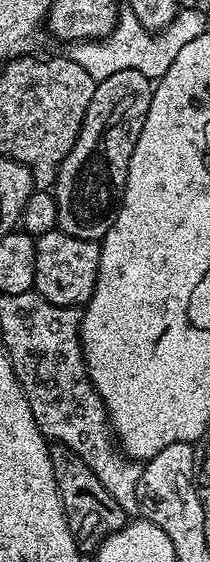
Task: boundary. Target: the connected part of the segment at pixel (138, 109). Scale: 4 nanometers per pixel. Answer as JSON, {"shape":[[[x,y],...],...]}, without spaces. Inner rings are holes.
{"shape":[[[118,70],[118,74],[110,74],[110,78],[97,83],[94,98],[90,98],[90,106],[86,106],[86,118],[82,118],[78,138],[56,175],[54,195],[59,231],[99,242],[110,226],[114,226],[120,199],[124,197],[130,158],[150,110],[153,87],[153,81],[138,70]]]}

